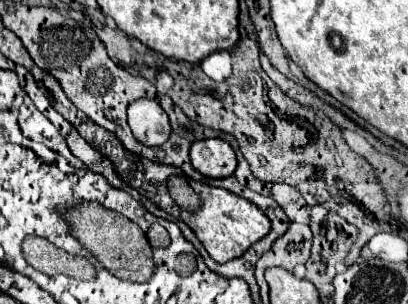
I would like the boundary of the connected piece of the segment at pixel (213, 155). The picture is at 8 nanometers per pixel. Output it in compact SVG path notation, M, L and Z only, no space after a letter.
M202 139L190 147L190 161L206 177L228 177L236 169L236 153L224 139Z

